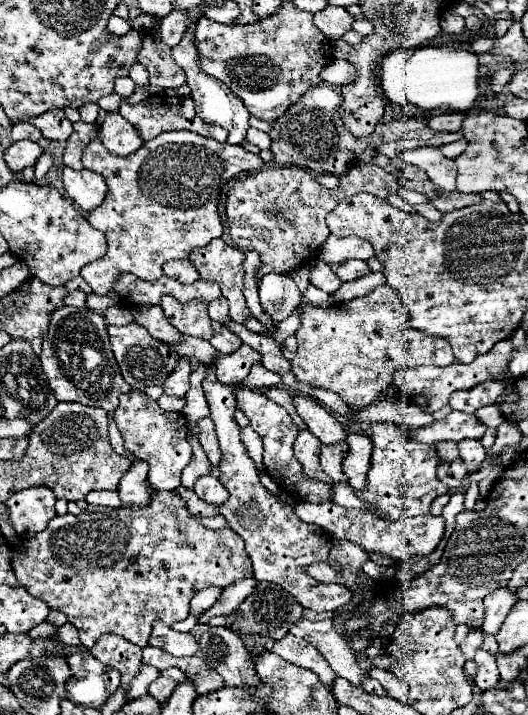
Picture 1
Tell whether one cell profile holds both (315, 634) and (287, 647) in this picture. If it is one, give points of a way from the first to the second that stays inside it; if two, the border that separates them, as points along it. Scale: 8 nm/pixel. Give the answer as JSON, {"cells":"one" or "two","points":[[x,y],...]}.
{"cells":"two","points":[[291,633],[313,644],[318,649],[318,652],[329,662],[337,677]]}

